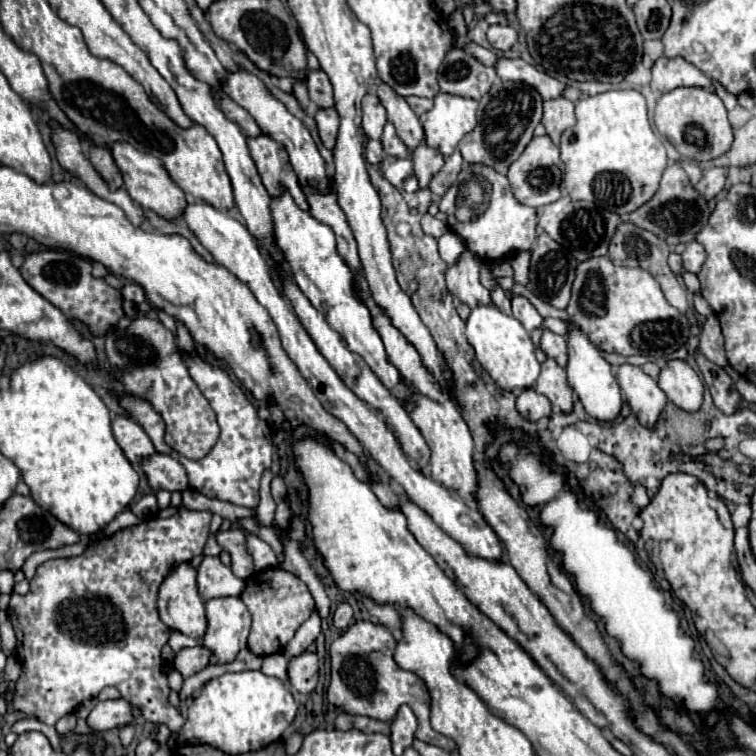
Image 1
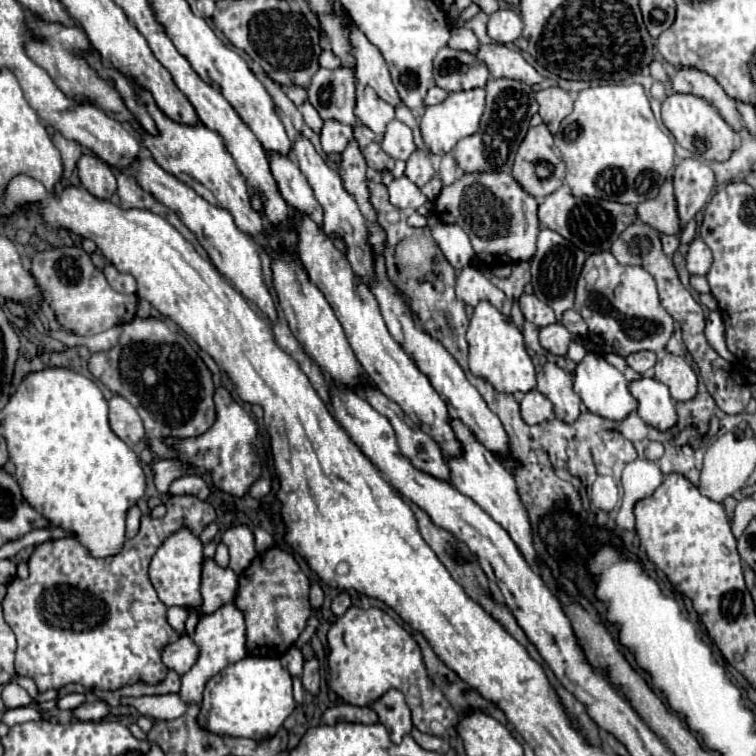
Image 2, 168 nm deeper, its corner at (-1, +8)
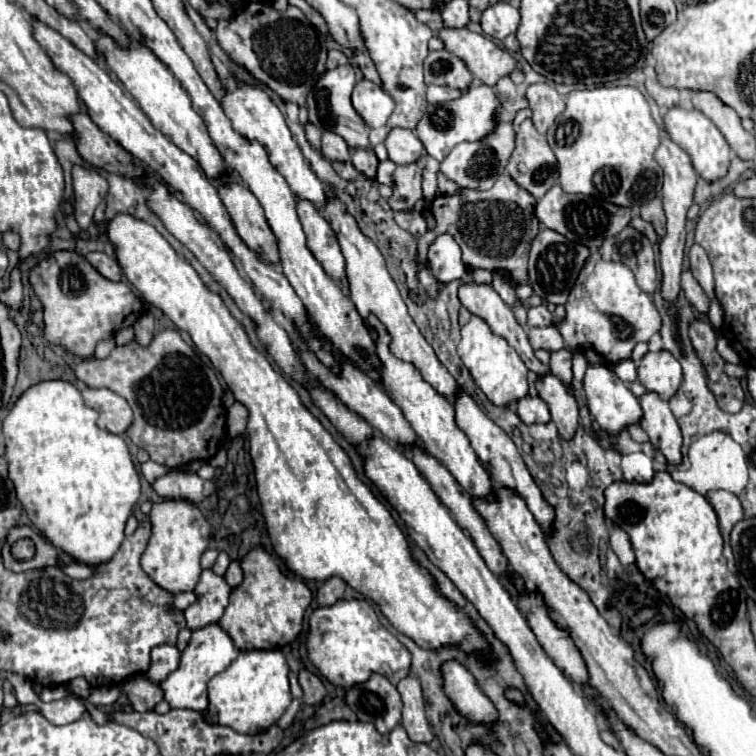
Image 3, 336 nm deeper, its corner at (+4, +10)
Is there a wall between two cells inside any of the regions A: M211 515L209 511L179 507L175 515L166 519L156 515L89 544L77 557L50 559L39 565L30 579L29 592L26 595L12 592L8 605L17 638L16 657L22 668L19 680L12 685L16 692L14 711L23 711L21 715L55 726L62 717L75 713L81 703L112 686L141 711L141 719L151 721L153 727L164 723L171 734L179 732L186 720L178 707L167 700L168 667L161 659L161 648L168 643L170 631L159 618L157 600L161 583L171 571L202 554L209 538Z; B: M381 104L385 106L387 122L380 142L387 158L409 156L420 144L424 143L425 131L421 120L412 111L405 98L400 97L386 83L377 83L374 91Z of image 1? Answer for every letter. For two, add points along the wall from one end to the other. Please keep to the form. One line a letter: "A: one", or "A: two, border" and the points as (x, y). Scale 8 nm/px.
A: one
B: two, border (389, 120), (394, 126), (396, 135), (410, 153)

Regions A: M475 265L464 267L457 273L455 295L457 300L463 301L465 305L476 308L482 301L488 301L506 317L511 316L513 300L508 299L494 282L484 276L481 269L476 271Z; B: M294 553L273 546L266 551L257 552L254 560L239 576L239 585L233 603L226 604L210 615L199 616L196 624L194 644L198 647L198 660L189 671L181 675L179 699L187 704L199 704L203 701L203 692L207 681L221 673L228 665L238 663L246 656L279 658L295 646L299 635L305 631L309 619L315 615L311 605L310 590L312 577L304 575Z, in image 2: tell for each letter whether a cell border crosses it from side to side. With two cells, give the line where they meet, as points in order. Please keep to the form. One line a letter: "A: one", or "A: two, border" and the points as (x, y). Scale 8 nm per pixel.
A: one
B: two, border (233, 603), (244, 619), (245, 648), (248, 654)

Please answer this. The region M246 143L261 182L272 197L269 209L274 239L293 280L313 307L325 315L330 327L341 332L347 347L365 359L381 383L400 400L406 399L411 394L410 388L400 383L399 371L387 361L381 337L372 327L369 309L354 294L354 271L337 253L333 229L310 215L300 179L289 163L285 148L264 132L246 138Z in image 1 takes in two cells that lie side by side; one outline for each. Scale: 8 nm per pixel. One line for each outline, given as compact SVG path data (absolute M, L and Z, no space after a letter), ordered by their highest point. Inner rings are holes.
M264 132L257 136L246 138L251 159L255 162L261 182L271 197L281 194L281 187L285 186L288 193L295 200L298 207L309 209L300 179L287 156L281 143L269 137Z
M285 186L281 187L280 195L273 196L270 200L269 209L276 245L301 292L311 301L313 307L325 315L330 327L341 332L347 347L365 359L389 391L400 400L409 397L410 388L400 383L399 371L387 361L381 337L372 327L369 309L354 294L354 271L346 266L337 253L333 229L314 219L309 210L304 211L304 208L298 207Z

